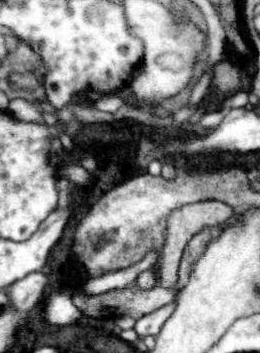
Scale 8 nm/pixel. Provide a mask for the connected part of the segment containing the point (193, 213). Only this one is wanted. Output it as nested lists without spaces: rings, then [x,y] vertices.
[[[199,201],[199,203],[191,203],[191,205],[183,205],[181,209],[175,209],[169,217],[167,217],[167,235],[165,235],[165,243],[163,243],[163,259],[159,259],[159,267],[157,267],[157,277],[159,277],[159,285],[161,287],[173,287],[177,281],[177,267],[181,261],[181,253],[185,249],[185,245],[189,243],[189,239],[199,233],[203,227],[213,227],[213,225],[223,225],[233,217],[233,209],[227,203],[221,201]]]

